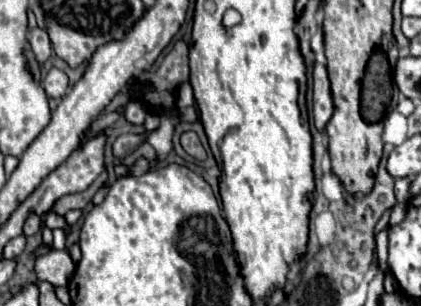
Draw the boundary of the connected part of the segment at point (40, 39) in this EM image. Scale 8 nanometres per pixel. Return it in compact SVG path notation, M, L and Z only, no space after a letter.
M34 28L34 30L30 32L28 42L32 44L32 50L34 50L34 56L36 56L38 64L44 64L44 62L50 58L50 54L52 54L52 44L50 44L50 38L48 38L46 30Z

